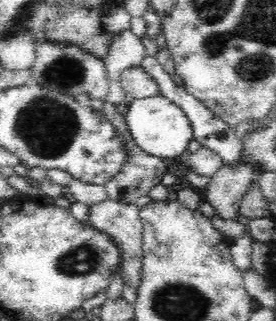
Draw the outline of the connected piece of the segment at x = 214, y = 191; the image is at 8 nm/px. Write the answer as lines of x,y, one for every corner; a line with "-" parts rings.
223,164
205,188
205,201
213,207
213,214
225,221
235,221
240,214
239,201
247,194
254,177
251,164

